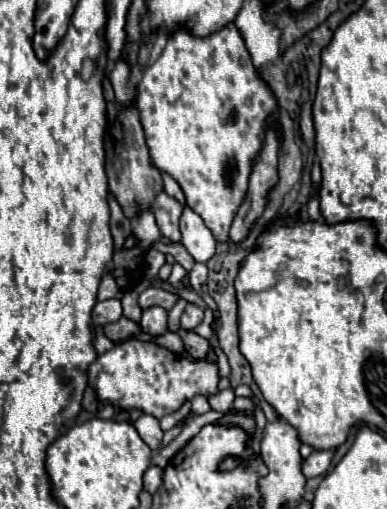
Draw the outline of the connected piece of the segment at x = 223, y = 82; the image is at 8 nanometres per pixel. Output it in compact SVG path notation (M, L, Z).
M230 23L222 31L216 31L204 39L194 37L184 29L170 35L158 61L152 63L142 75L136 107L142 117L154 165L180 183L186 193L188 207L192 207L206 221L206 227L212 231L216 241L228 241L230 223L246 197L250 163L254 163L254 155L262 149L266 119L270 117L270 111L276 109L276 99L270 87L256 73L236 25Z

